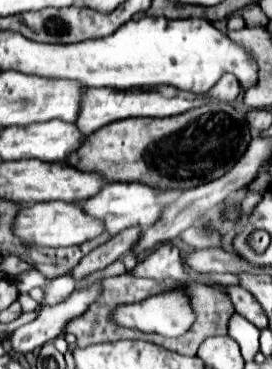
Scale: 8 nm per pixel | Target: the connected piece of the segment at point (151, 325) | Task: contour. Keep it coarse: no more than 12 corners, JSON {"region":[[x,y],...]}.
{"region":[[182,292],[122,304],[110,314],[122,328],[168,338],[196,320]]}

